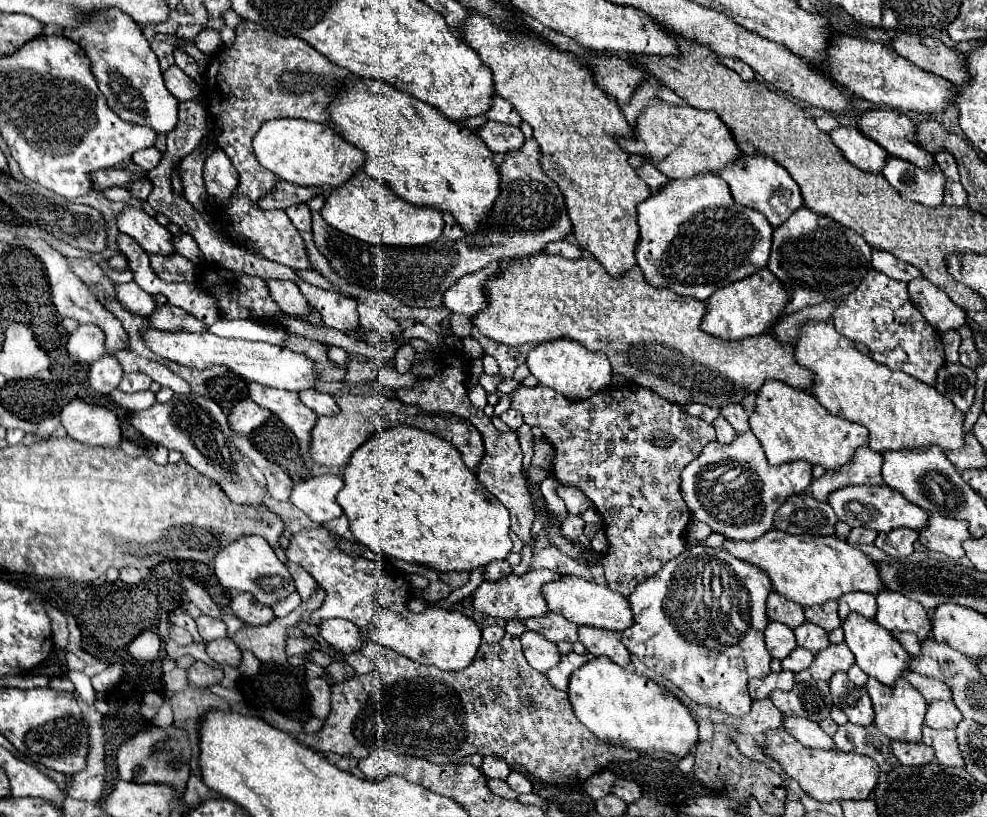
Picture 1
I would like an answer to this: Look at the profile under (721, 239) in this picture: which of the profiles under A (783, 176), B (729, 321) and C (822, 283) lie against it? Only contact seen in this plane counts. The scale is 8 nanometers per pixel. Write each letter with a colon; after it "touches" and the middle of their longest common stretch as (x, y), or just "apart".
A: touches (740, 204)
B: touches (735, 281)
C: touches (770, 247)

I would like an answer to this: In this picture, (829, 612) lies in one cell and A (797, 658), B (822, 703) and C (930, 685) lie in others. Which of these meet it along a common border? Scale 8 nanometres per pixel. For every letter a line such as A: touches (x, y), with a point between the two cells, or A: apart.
A: apart
B: apart
C: apart

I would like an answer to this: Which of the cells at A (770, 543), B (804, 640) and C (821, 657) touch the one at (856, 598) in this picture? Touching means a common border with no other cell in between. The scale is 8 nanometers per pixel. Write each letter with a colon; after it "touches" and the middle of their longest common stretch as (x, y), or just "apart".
A: touches (857, 591)
B: apart
C: apart

